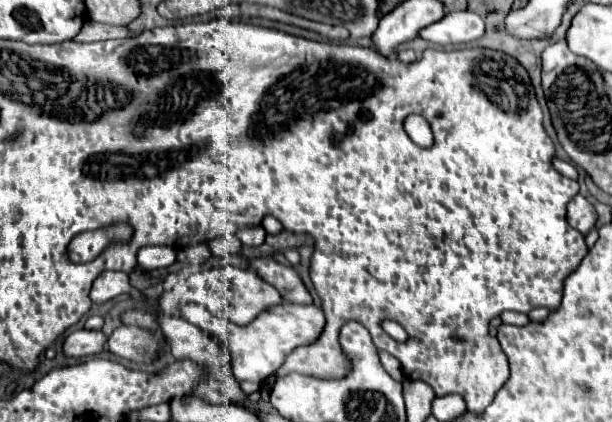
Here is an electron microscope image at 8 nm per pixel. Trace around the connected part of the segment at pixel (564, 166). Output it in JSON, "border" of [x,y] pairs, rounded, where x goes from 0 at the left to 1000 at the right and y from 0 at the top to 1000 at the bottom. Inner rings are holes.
{"border":[[[907,377],[904,382],[904,391],[907,391],[907,400],[917,410],[917,415],[923,415],[923,419],[930,419],[930,424],[943,424],[943,400],[933,391],[933,386],[926,386],[926,382],[917,382],[917,377]]]}

